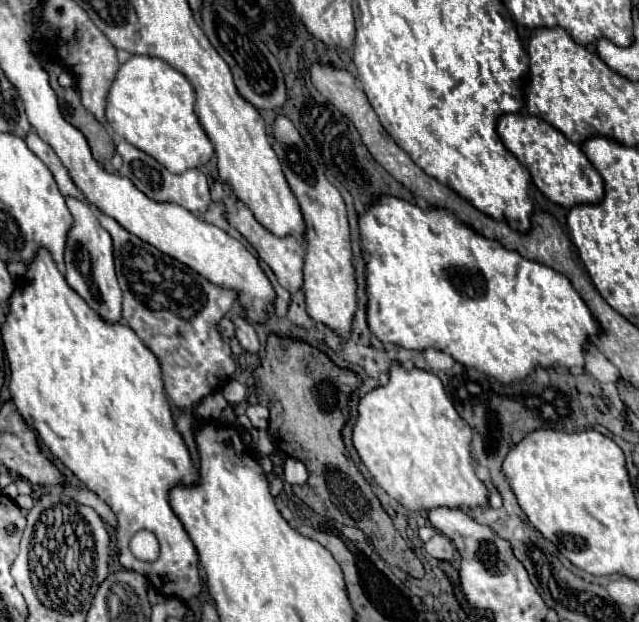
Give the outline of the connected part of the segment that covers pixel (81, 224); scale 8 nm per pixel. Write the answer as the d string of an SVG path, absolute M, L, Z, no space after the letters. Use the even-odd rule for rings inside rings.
M71 196L65 198L67 206L75 218L73 228L67 238L65 248L65 266L67 266L67 284L109 324L121 322L121 288L113 268L113 244L107 230L99 226L95 212Z

